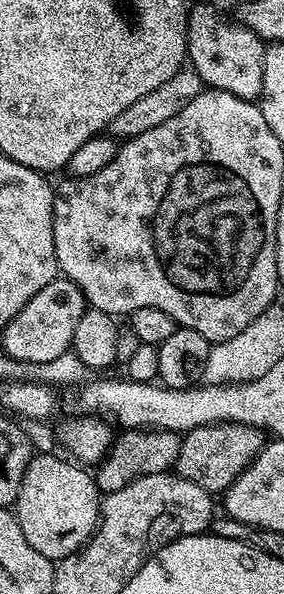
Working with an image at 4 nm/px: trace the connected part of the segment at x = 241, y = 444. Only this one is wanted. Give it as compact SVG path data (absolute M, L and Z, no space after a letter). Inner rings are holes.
M217 422L211 426L201 426L185 431L181 439L180 452L173 469L184 480L192 480L192 484L200 484L200 488L211 492L225 492L264 445L263 431L239 422Z

